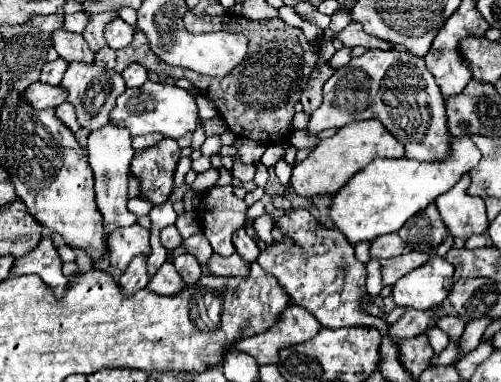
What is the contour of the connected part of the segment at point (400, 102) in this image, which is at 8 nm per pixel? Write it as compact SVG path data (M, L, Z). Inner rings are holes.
M367 50L339 70L323 86L323 104L311 114L309 132L343 128L349 122L377 118L401 140L405 156L423 162L449 158L449 128L445 124L445 98L425 60L399 50Z

